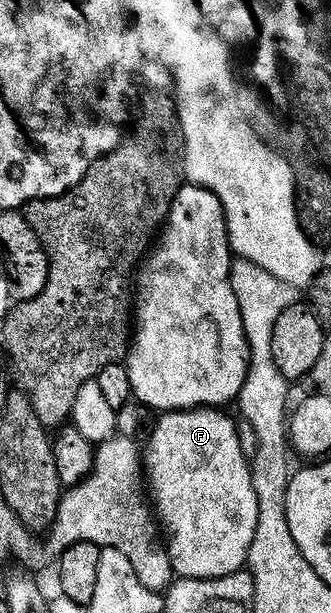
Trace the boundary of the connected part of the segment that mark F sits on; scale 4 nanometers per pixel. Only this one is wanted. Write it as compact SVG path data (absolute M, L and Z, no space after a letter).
M183 408L162 411L156 417L148 441L143 448L143 472L147 477L148 491L151 493L151 504L155 509L156 519L163 529L164 539L167 541L169 561L178 577L215 578L242 571L249 558L251 538L255 538L255 522L259 518L259 506L255 502L255 486L251 486L251 464L247 459L247 452L241 449L241 440L237 437L237 428L233 425L232 418L224 416L223 413L224 411L216 408Z

